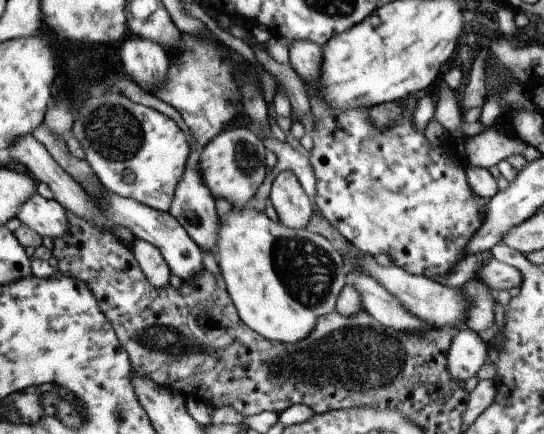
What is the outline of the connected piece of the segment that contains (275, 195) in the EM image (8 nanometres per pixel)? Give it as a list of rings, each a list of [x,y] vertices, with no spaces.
[[[281,169],[273,183],[270,202],[281,224],[295,230],[310,226],[316,205],[293,170]]]

